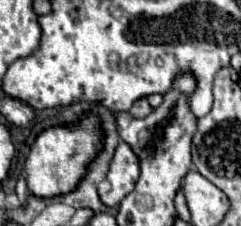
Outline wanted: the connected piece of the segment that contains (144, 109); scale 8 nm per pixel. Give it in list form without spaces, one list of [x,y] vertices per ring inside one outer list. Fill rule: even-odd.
[[[141,98],[141,100],[137,100],[137,102],[131,106],[129,114],[131,114],[133,118],[145,118],[145,116],[149,116],[149,114],[151,114],[151,106],[149,106],[147,98]]]

